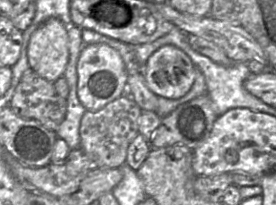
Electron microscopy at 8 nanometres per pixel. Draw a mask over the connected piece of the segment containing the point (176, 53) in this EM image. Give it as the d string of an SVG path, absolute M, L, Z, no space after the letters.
M165 45L148 58L143 74L153 93L177 99L191 89L195 80L195 65L183 50Z

